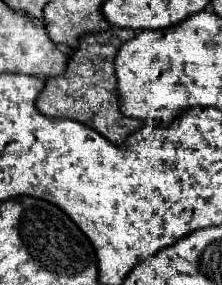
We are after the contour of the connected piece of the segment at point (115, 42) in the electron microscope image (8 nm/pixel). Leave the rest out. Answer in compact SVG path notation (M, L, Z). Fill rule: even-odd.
M110 27L100 33L86 33L80 37L80 45L72 51L66 71L54 79L46 79L44 91L36 99L36 107L48 117L66 117L96 129L114 145L122 145L124 139L146 125L144 119L132 119L120 111L120 95L116 89L114 57L120 45L132 39L136 31Z

